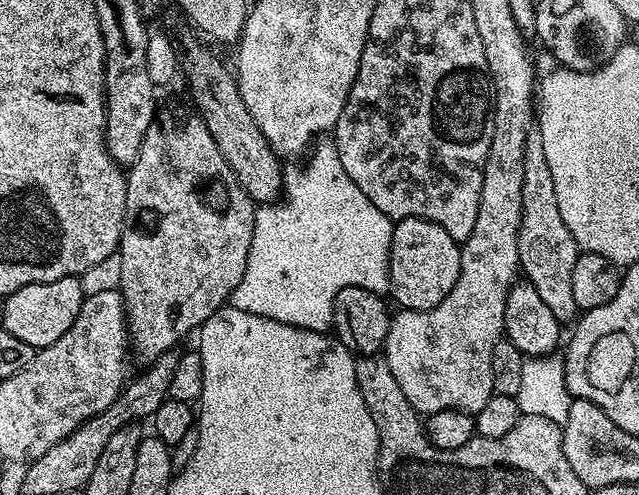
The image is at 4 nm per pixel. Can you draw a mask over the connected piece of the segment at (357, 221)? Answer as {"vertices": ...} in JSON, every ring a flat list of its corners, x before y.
{"vertices":[[313,154,307,156,303,167,300,171,287,172,284,177,284,193,290,207,283,207,282,202,275,201,255,208,252,242,249,245,249,255,254,255,252,265,260,265,256,259,264,259,270,265,276,265,276,269,282,269,284,261,286,265,292,261,292,265,296,265,294,271,298,269,300,277,306,279,306,283,312,283,310,287,314,293,326,293,326,307,328,303,334,303,342,288,364,288,385,294,390,286,393,220,364,196,348,173,326,175,326,171,322,171,322,163,314,163]]}

